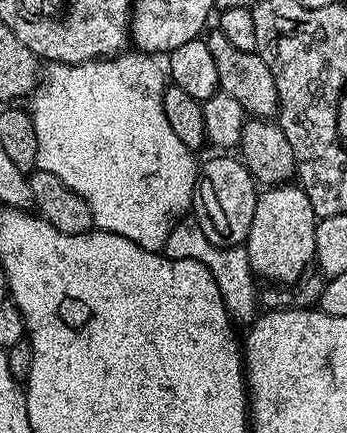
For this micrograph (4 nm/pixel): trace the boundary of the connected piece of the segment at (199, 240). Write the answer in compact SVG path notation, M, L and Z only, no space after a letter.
M183 221L176 224L172 233L168 233L168 241L164 248L164 254L170 259L191 259L200 261L212 273L216 285L220 285L220 297L224 297L224 305L228 309L231 320L235 324L245 325L253 324L256 316L259 314L258 307L258 289L254 270L250 267L248 253L245 246L241 247L221 247L212 245L208 237L204 237L204 229L200 229L197 222Z

